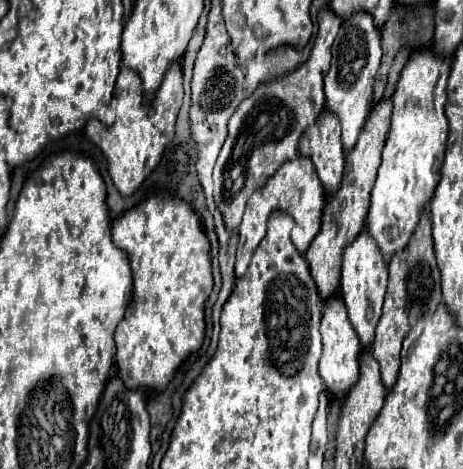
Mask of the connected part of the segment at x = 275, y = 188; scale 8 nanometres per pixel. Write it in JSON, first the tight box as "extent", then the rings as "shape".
{"extent":[235,155,325,277],"shape":[[[299,155],[297,159],[287,159],[267,181],[263,187],[259,187],[247,201],[247,209],[243,213],[243,221],[239,225],[239,247],[237,247],[237,263],[235,263],[235,273],[241,277],[257,249],[257,243],[265,235],[265,219],[269,217],[271,211],[285,211],[293,217],[293,243],[299,249],[299,253],[305,253],[309,243],[319,231],[321,223],[321,211],[325,205],[325,189],[315,173],[315,167],[311,165],[309,157]]]}

